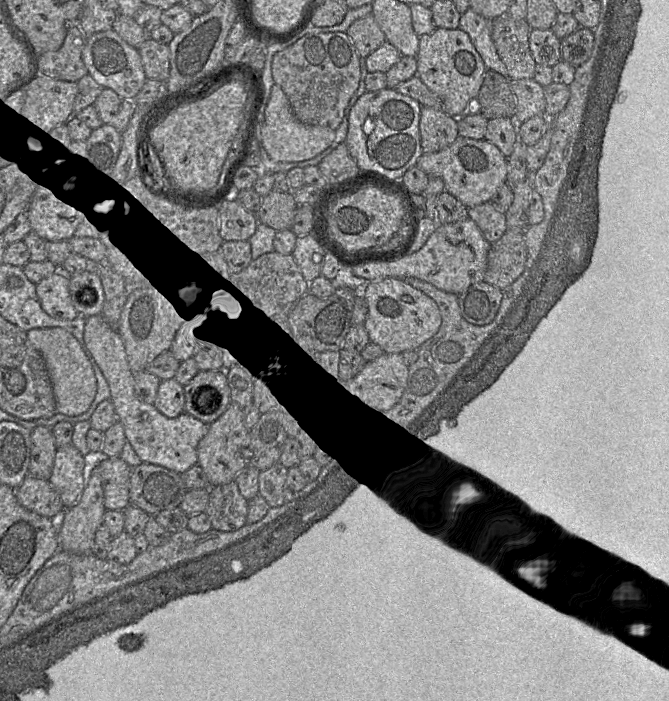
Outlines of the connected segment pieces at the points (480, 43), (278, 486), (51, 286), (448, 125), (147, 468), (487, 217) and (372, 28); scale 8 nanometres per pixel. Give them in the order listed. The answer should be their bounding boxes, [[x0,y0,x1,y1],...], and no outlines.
[[459,8,507,76],[258,462,319,508],[36,270,79,320],[419,106,459,152],[129,462,186,516],[468,202,507,243],[346,13,386,58]]

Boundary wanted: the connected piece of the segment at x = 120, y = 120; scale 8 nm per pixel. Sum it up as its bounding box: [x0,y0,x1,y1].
[93,88,135,133]

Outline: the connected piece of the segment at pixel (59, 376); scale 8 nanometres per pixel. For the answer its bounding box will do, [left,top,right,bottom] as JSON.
[27,327,97,416]

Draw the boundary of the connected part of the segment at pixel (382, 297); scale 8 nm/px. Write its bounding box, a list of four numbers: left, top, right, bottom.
[362,279,441,354]

